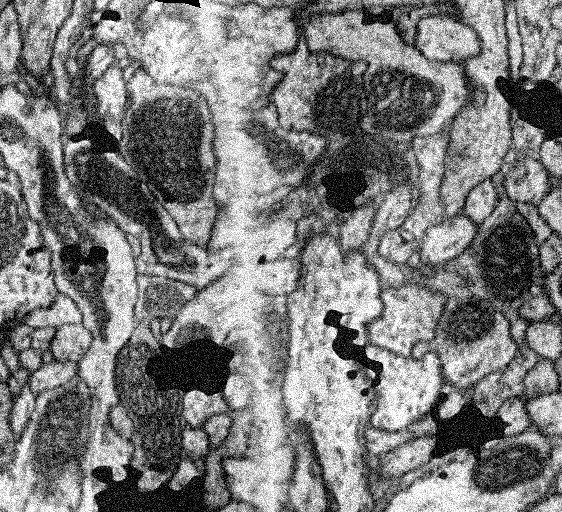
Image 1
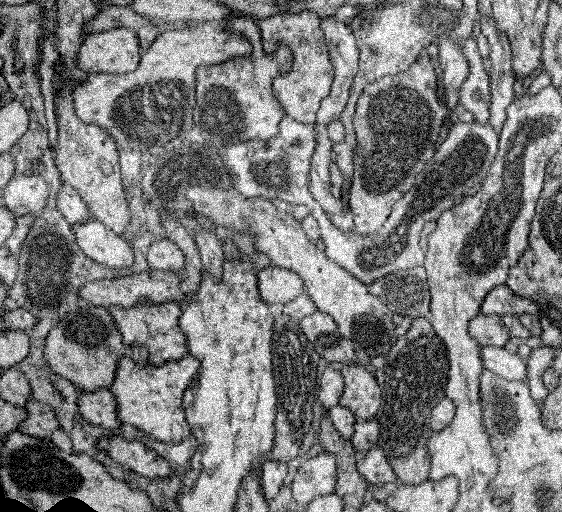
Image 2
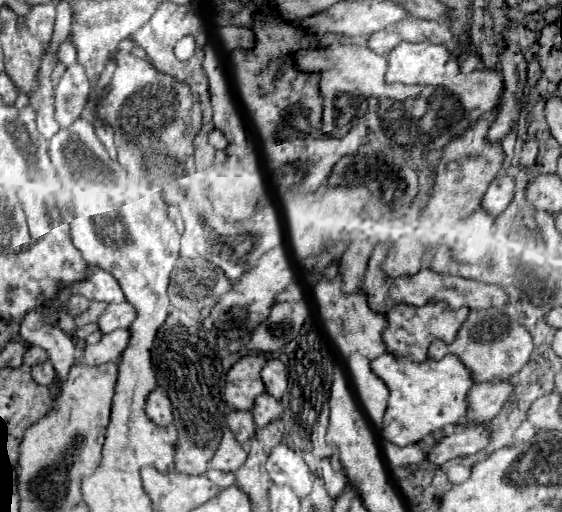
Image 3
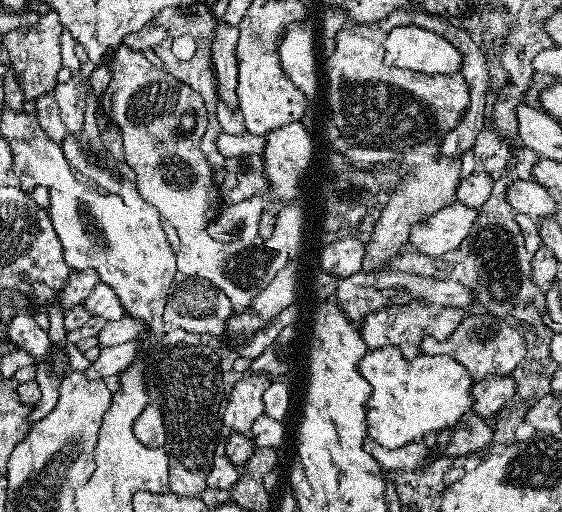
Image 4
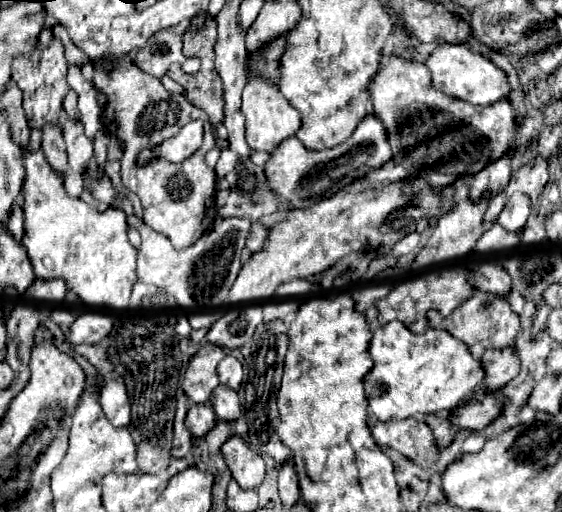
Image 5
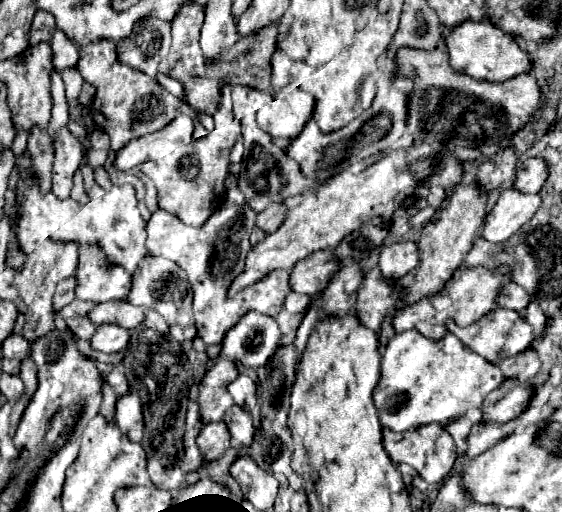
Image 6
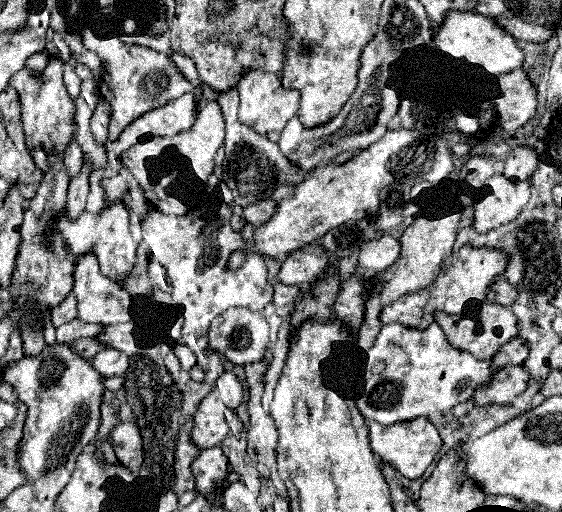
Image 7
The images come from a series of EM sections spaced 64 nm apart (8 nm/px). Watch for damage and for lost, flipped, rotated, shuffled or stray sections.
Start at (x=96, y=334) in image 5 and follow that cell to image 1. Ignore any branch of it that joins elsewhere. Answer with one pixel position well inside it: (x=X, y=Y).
(x=50, y=376)

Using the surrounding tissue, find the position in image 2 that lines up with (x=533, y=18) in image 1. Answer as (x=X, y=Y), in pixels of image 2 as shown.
(x=27, y=28)

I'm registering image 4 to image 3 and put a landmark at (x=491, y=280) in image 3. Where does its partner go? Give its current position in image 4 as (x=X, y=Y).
(x=444, y=276)

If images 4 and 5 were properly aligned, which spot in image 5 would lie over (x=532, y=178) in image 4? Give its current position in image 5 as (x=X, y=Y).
(x=561, y=205)

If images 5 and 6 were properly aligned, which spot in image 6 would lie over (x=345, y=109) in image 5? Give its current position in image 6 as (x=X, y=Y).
(x=355, y=89)

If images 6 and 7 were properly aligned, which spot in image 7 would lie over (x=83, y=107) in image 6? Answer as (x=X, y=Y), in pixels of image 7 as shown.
(x=88, y=82)

